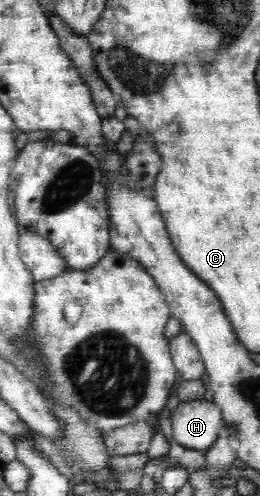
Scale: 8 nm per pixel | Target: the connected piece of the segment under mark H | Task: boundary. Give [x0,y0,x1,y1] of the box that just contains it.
[171,399,224,454]

